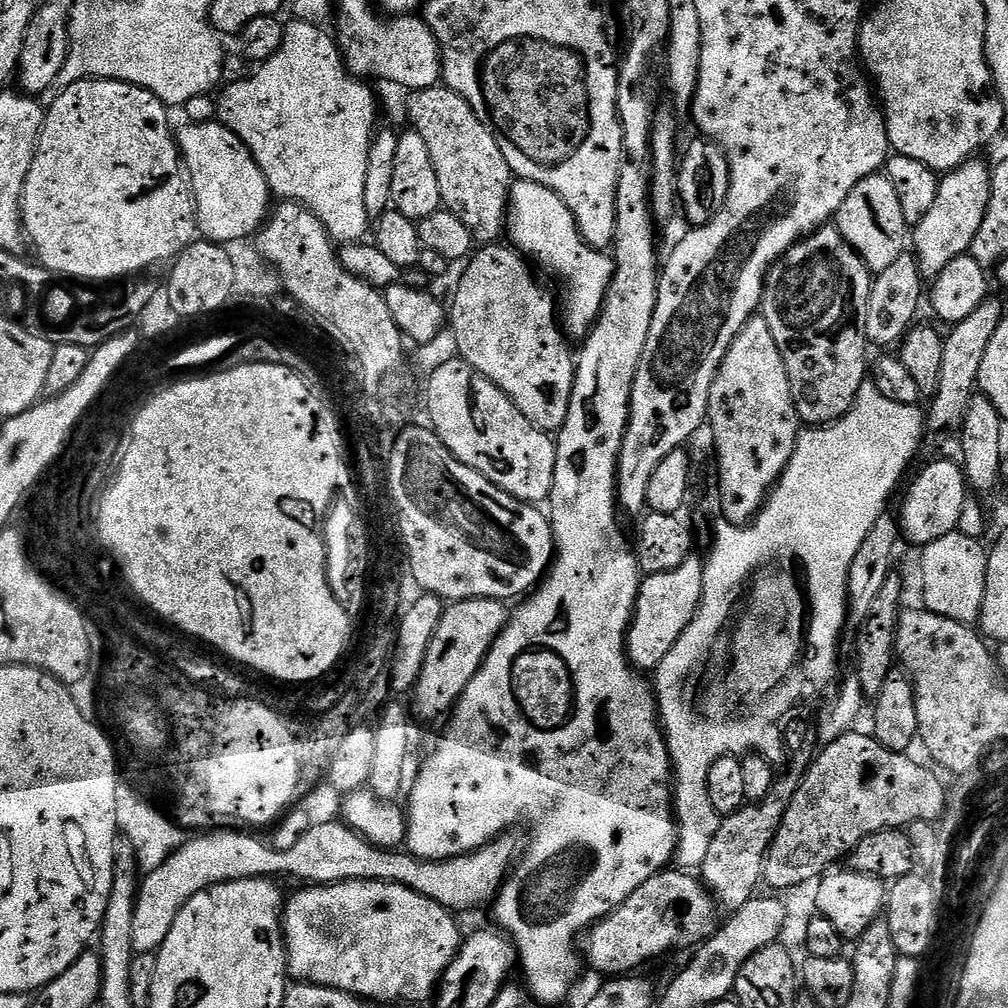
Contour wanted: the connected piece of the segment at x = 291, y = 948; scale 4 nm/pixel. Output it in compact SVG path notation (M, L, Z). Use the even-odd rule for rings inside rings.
M343 880L341 884L318 884L304 886L301 892L296 892L286 900L286 907L282 912L282 935L288 953L288 972L297 981L310 984L320 984L323 988L337 988L349 992L369 1002L375 1000L424 1000L437 991L448 964L456 957L462 943L460 928L456 925L457 917L438 902L410 890L406 886L387 884L377 880Z

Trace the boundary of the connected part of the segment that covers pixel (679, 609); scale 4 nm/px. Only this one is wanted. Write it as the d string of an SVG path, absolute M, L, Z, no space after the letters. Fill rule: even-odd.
M696 558L682 562L674 570L654 572L640 581L640 593L636 599L636 610L628 630L626 651L628 662L641 674L655 673L656 667L670 654L674 642L682 638L682 630L690 626L702 598L703 563Z

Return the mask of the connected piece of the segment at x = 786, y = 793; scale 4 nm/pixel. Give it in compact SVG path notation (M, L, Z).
M799 775L788 776L785 780L777 779L773 783L772 793L765 800L745 803L740 811L721 819L720 829L710 842L710 850L706 850L702 883L728 910L746 906L746 902L757 895L756 887L761 887L764 875L764 857L768 855L768 847L772 845L772 839L776 836L792 795L799 790L801 781Z

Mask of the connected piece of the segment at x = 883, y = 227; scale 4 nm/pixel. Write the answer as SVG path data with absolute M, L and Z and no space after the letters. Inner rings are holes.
M884 174L867 176L860 182L846 202L842 202L840 211L834 217L834 224L840 229L842 238L850 242L850 246L873 273L882 272L893 265L894 258L906 251L904 239L910 236L910 226L902 214L902 202L898 202L898 194L894 194L894 186Z

